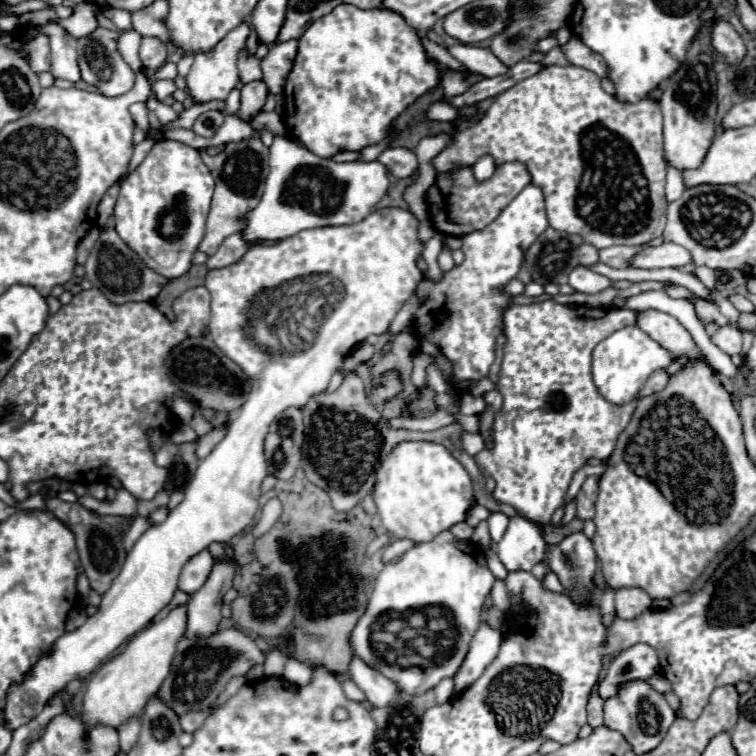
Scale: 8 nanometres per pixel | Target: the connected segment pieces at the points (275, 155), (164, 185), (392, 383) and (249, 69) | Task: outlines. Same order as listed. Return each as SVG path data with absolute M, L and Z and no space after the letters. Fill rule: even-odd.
M281 135L274 136L269 149L271 161L265 193L259 205L241 217L243 229L239 233L247 243L283 241L303 229L359 223L387 193L389 171L381 161L337 163L317 157L293 139Z
M159 139L153 145L153 149L147 153L147 157L143 159L143 163L121 185L121 191L119 191L119 197L117 197L117 203L115 203L115 231L119 233L119 237L131 249L135 249L135 253L139 253L139 257L143 259L143 263L149 269L157 271L159 275L163 275L167 279L177 279L177 277L185 275L191 269L191 265L193 265L193 253L197 251L199 243L205 237L205 219L207 219L207 213L209 213L209 203L211 203L213 187L215 187L213 175L205 167L205 163L201 161L201 155L199 155L197 149L193 149L193 147L185 145L185 143L179 143L179 141ZM181 195L185 197L185 203L183 205L185 205L187 225L183 227L183 231L181 231L179 237L175 237L175 239L163 239L157 233L161 213L165 213L167 209L171 209L173 203L175 203L175 199L181 197Z
M395 371L387 373L383 383L375 389L375 393L371 395L371 401L375 407L381 407L381 403L393 395L397 395L401 391L401 381L399 381L399 375Z
M245 47L243 53L239 53L239 77L243 83L249 83L249 81L257 81L257 79L263 79L263 73L261 73L261 67L259 67L259 59L249 53L249 49Z

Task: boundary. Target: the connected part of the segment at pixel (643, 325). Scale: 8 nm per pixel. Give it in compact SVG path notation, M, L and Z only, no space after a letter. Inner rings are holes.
M657 309L639 311L637 327L643 329L659 345L663 345L673 357L683 355L687 359L695 359L701 355L689 331L675 317L667 313L661 313Z

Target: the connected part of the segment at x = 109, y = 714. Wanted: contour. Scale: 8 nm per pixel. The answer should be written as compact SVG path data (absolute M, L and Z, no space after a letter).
M179 605L171 609L165 619L155 621L147 625L143 631L135 633L127 641L121 653L117 653L113 659L109 659L105 665L101 665L101 669L93 673L83 693L83 705L81 705L81 719L87 727L103 723L117 729L129 717L143 713L147 701L159 691L159 685L165 681L171 669L175 645L179 643L179 637L183 637L187 625L185 607L187 605Z

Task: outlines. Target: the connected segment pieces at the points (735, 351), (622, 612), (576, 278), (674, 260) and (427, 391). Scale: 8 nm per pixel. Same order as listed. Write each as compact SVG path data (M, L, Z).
M731 325L719 327L717 333L711 337L711 341L727 355L739 355L743 351L743 335L737 327Z
M619 589L615 591L615 609L617 617L627 621L639 617L643 611L651 607L651 597L641 589Z
M579 265L569 273L569 285L579 293L599 293L599 291L607 289L611 285L611 281L607 277L591 271L589 267Z
M663 243L659 247L643 249L633 261L631 267L657 269L657 267L683 267L691 263L691 253L675 243Z
M423 385L417 389L417 399L405 403L405 411L407 411L405 417L413 417L413 419L429 417L429 415L437 413L437 409L439 407L435 403L435 391L429 385Z

